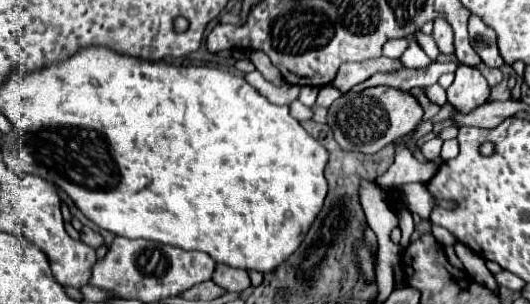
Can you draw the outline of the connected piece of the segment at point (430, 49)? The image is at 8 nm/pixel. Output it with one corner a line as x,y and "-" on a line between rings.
418,31
418,35
414,37
416,41
418,41
418,45
422,47
422,51
432,59
432,61
436,61
436,57
438,57
438,47
436,47
436,43
434,43
434,39
432,39
432,35
426,35
426,33
422,33
422,31

